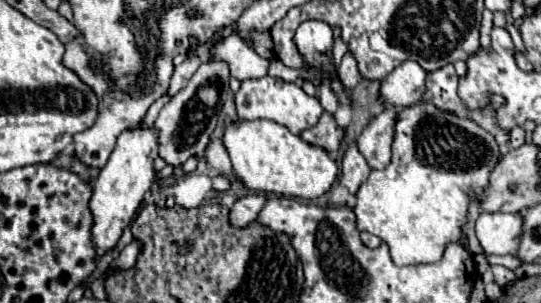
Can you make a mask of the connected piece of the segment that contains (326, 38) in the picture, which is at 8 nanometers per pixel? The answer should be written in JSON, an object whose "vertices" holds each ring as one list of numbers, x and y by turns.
{"vertices":[[306,20,294,32,294,44,304,60,304,70,320,70,320,82,330,80,338,104,350,104,350,92,342,86,332,64,332,28,322,20]]}

